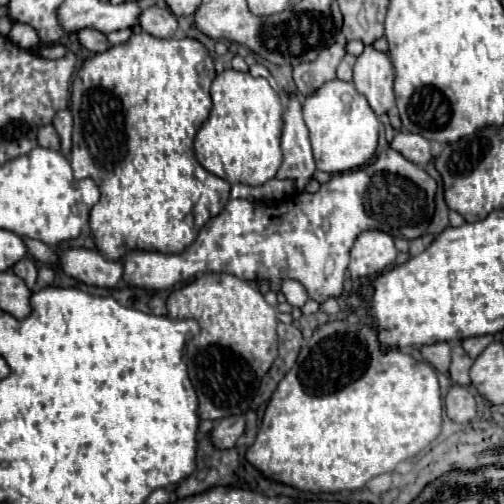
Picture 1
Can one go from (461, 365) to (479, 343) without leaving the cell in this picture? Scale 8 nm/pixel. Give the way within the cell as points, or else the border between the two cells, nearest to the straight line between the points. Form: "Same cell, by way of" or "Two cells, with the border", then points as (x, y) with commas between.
Two cells, with the border (460, 343), (461, 346), (465, 349), (465, 352), (467, 352), (467, 354), (472, 359), (474, 359)

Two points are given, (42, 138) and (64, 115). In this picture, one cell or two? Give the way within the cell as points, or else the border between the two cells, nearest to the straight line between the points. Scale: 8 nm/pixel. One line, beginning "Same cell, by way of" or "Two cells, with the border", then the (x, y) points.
Two cells, with the border (51, 122), (52, 125), (55, 127), (57, 134), (59, 135), (59, 151)

